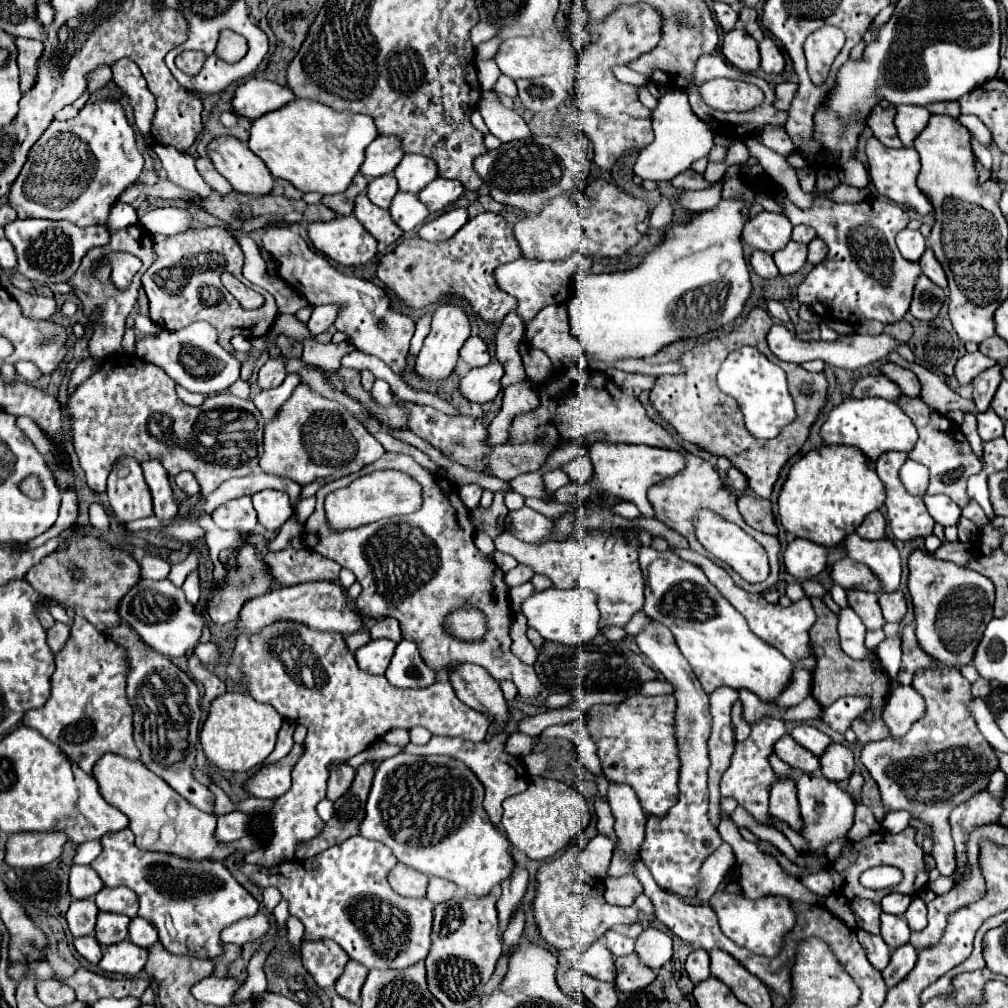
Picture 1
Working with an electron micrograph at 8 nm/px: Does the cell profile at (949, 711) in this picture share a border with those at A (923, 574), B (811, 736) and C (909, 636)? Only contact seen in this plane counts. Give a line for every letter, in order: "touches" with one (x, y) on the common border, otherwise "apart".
A: touches (947, 666)
B: apart
C: touches (920, 668)

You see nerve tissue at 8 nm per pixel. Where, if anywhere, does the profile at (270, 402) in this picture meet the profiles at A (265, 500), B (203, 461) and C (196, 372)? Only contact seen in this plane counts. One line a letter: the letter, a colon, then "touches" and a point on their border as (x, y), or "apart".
A: apart
B: touches (258, 410)
C: apart

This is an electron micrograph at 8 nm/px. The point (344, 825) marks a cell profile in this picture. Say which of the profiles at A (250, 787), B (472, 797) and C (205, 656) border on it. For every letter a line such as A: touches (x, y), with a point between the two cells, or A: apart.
A: apart
B: touches (366, 799)
C: apart

